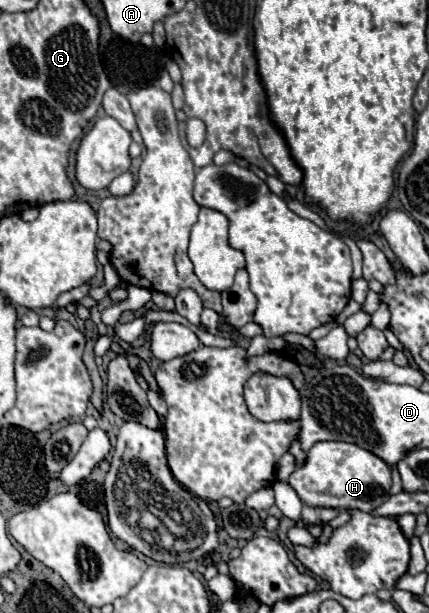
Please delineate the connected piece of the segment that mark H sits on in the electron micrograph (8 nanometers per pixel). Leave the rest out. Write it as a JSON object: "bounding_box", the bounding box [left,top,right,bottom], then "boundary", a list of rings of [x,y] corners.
{"bounding_box":[288,442,392,512],"boundary":[[[316,442],[308,450],[308,458],[304,466],[298,466],[292,476],[288,478],[288,484],[298,492],[298,496],[308,506],[332,506],[332,508],[358,508],[364,512],[372,512],[372,508],[380,506],[392,486],[390,466],[384,464],[378,456],[372,452],[348,444],[348,442]]]}

